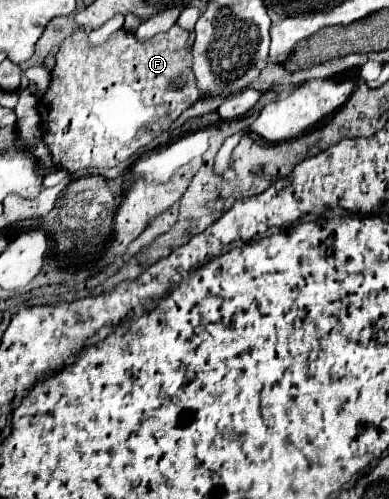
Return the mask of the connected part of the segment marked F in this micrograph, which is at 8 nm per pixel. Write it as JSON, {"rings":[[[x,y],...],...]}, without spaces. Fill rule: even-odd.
{"rings":[[[174,25],[170,31],[166,33],[160,33],[148,41],[136,41],[132,37],[132,33],[126,33],[124,29],[116,31],[104,45],[100,47],[90,47],[88,41],[86,41],[88,33],[86,31],[76,31],[72,33],[70,37],[64,39],[64,43],[60,45],[60,51],[56,55],[56,67],[52,69],[52,85],[50,85],[50,91],[40,99],[38,103],[38,111],[40,111],[40,117],[42,117],[42,141],[48,145],[50,149],[50,155],[52,155],[52,167],[54,169],[66,169],[70,173],[86,173],[88,169],[110,169],[110,167],[116,167],[120,163],[124,163],[130,155],[134,155],[138,149],[146,147],[148,143],[152,143],[158,135],[162,135],[170,125],[172,121],[184,111],[188,109],[190,105],[194,105],[198,99],[200,99],[200,91],[196,87],[196,79],[194,79],[194,73],[192,73],[192,61],[190,61],[190,53],[184,51],[186,47],[186,39],[188,39],[188,31]],[[180,77],[184,77],[184,85],[172,85],[176,81],[180,81]]]}

